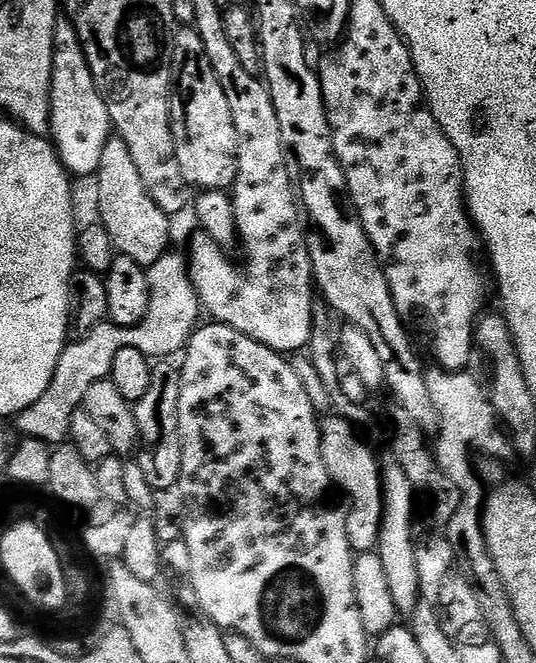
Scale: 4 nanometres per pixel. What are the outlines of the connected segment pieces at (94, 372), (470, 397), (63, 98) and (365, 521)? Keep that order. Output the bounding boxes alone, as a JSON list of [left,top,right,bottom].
[[16,250,202,446],[426,371,510,501],[50,18,113,177],[320,414,384,553]]

